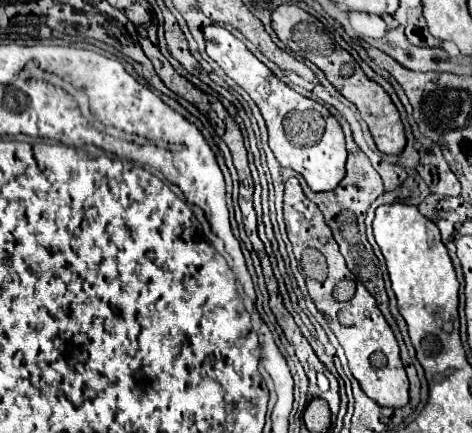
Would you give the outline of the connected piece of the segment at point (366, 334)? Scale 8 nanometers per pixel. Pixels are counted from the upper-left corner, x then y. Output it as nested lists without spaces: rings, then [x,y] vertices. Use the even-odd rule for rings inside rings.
[[[330,255],[328,257],[328,279],[324,283],[308,279],[308,293],[310,293],[316,309],[328,319],[334,335],[338,337],[340,345],[344,347],[348,363],[350,363],[350,373],[360,383],[362,391],[382,407],[404,407],[408,403],[408,377],[406,377],[404,365],[400,361],[398,341],[396,341],[390,325],[386,323],[382,311],[378,309],[374,297],[366,291],[364,285],[358,285],[356,295],[348,301],[348,311],[354,315],[356,323],[352,327],[344,327],[338,323],[336,315],[340,309],[346,309],[346,303],[338,303],[332,297],[334,263],[344,263],[344,261],[340,255]]]

